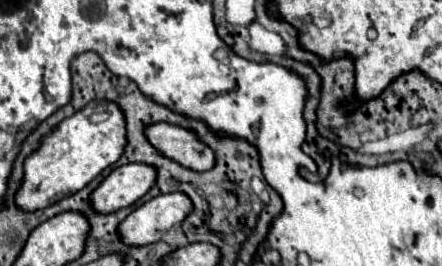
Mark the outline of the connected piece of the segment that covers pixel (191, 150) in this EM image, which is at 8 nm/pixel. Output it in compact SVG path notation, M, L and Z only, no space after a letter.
M156 123L146 129L146 137L160 153L188 169L208 171L216 165L214 151L190 129L172 123Z

